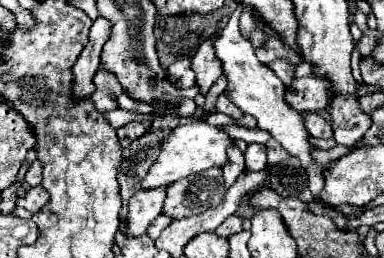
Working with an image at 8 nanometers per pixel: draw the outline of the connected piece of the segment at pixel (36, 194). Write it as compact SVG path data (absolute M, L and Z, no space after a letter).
M39 184L39 186L29 188L29 192L25 196L17 198L17 206L29 210L31 214L35 214L47 204L47 200L49 200L49 192L45 192L45 188Z

